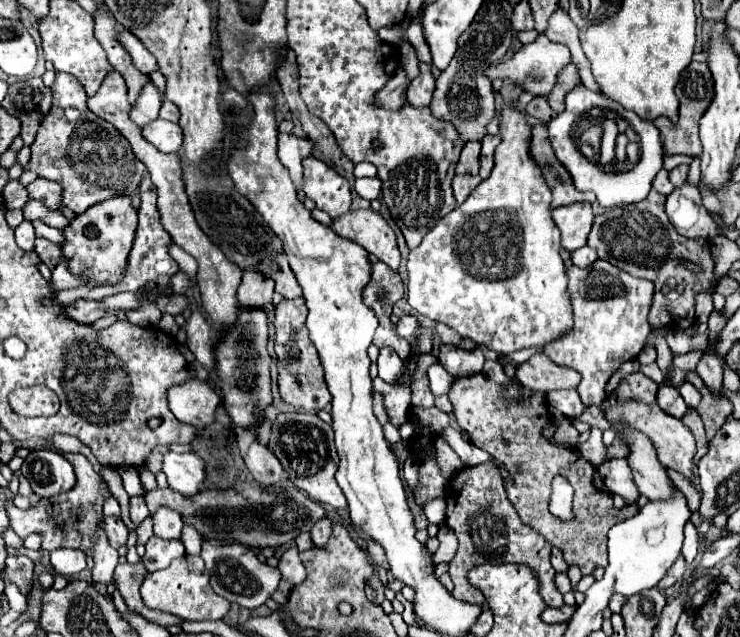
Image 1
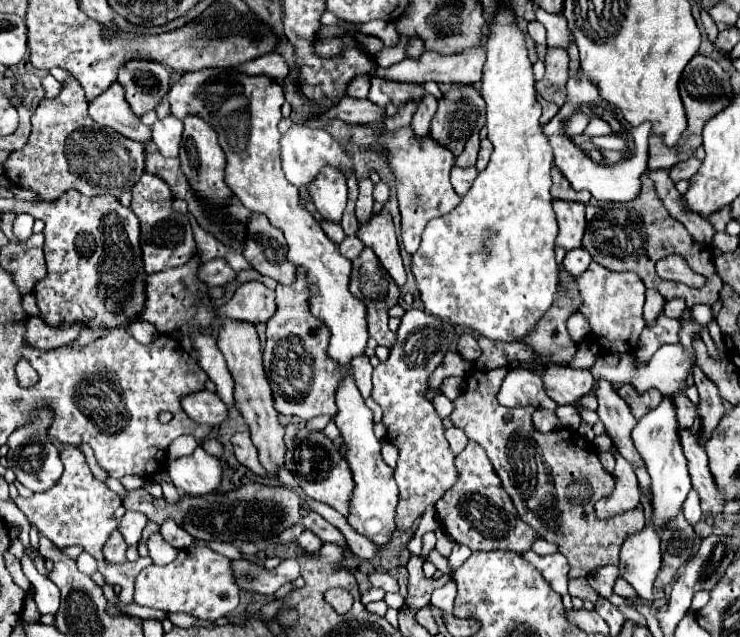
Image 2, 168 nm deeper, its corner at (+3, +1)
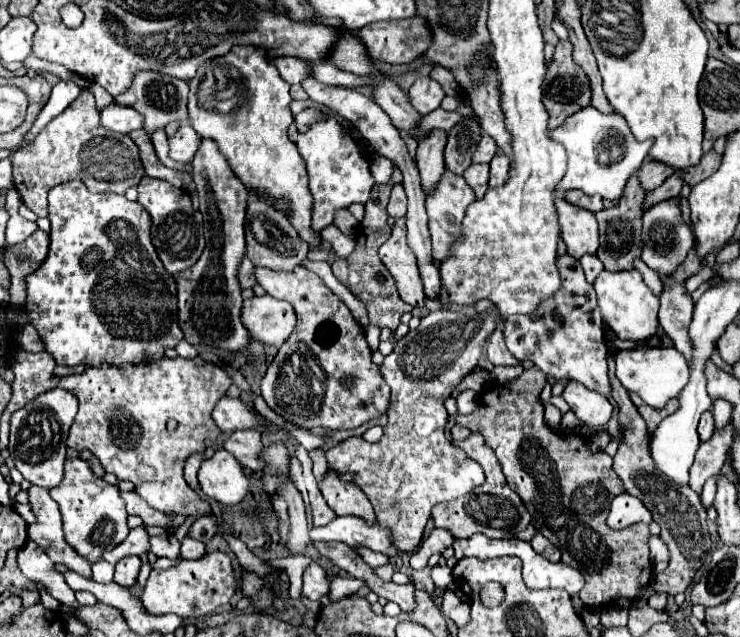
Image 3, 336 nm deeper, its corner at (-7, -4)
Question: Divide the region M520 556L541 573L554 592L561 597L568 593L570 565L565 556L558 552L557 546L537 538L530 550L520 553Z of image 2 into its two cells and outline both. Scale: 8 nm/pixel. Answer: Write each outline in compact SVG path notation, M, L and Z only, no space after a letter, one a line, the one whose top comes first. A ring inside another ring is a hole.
M540 538L534 540L530 549L533 550L533 552L535 552L536 554L543 556L556 554L556 552L558 551L557 546L554 546L553 544L550 544L546 540Z
M531 549L520 553L520 556L541 573L541 576L550 584L550 588L553 588L554 592L558 592L561 597L568 593L570 565L565 556L558 551L556 554L543 556L536 554Z

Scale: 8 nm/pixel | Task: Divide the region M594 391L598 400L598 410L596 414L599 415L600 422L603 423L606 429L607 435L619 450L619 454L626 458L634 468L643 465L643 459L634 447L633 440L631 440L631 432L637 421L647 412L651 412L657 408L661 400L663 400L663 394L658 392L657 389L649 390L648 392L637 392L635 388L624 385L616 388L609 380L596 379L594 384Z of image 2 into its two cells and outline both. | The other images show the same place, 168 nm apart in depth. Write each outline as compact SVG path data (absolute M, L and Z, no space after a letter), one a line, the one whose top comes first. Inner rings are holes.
M596 379L594 391L598 400L596 414L605 426L610 440L618 447L618 453L634 468L643 465L643 459L631 440L631 432L637 421L629 405L621 399L618 389L609 380Z
M628 385L618 387L617 389L621 399L625 400L626 404L629 405L636 421L639 421L647 412L657 408L661 400L663 400L663 394L658 392L657 389L643 393L637 392L635 388Z

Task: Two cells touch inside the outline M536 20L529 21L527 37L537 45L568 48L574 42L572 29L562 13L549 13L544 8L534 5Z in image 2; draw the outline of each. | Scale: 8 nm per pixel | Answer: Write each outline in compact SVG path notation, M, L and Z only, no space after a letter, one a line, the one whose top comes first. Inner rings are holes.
M534 5L535 18L546 28L547 46L568 48L574 42L572 29L562 13L549 13L544 8Z
M537 19L529 21L527 37L531 37L537 45L547 46L546 28Z

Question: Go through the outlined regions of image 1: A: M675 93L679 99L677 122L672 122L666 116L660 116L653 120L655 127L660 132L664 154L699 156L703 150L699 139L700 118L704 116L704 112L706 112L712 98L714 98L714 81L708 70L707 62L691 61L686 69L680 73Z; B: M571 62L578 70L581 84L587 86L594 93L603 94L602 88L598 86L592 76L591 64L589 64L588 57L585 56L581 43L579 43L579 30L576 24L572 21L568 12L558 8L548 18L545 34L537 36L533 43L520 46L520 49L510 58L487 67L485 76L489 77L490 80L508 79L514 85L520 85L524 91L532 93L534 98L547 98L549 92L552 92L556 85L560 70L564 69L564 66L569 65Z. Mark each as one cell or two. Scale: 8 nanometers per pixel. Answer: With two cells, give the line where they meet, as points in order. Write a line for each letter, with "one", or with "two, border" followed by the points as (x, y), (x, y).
A: one
B: two, border (544, 35), (550, 40), (562, 43), (570, 53), (571, 61)

